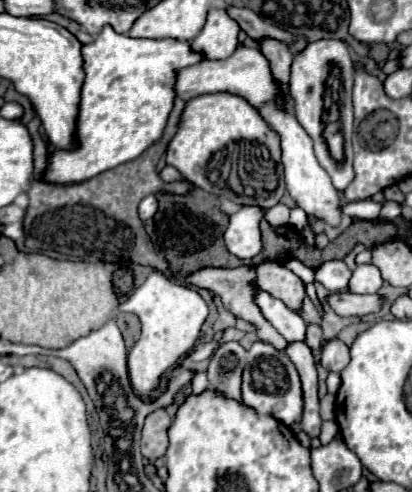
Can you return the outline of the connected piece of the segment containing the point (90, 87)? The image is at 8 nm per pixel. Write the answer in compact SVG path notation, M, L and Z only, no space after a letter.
M109 26L93 42L83 44L81 56L85 80L75 124L77 148L55 148L47 156L47 168L43 172L43 182L47 184L85 182L145 152L149 144L161 138L167 124L175 100L175 72L203 60L201 54L191 52L189 42L129 38Z

